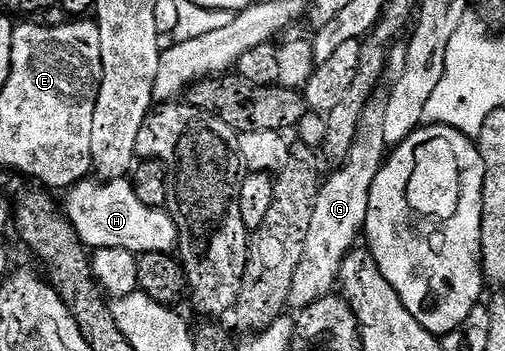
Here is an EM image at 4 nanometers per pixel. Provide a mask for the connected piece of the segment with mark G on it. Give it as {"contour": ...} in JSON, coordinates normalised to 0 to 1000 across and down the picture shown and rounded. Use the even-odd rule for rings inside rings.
{"contour":[[[743,279],[727,293],[711,339],[711,368],[703,385],[699,416],[691,427],[691,450],[657,487],[663,493],[650,513],[646,504],[638,516],[612,667],[606,670],[604,718],[596,732],[594,755],[586,764],[586,781],[580,786],[574,858],[578,880],[604,880],[665,829],[679,741],[689,718],[705,704],[703,681],[709,672],[713,681],[727,635],[731,553],[762,453],[756,368],[760,325],[762,293]]]}

